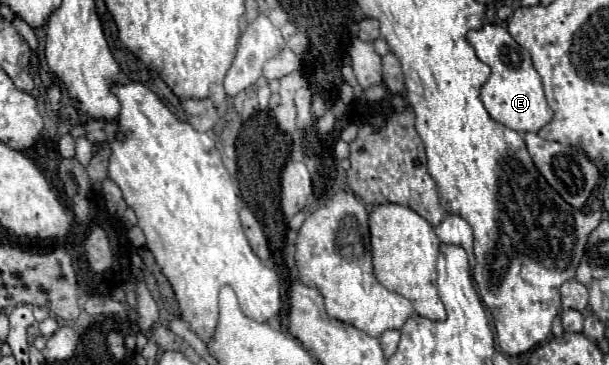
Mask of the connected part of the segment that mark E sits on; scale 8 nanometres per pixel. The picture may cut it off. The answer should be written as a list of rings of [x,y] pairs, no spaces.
[[[483,25],[479,31],[469,31],[467,41],[475,49],[479,61],[491,67],[491,77],[481,89],[481,101],[487,113],[519,133],[537,133],[547,125],[547,121],[551,121],[551,107],[545,101],[541,79],[531,63],[531,55],[507,33],[507,29],[499,25]]]

